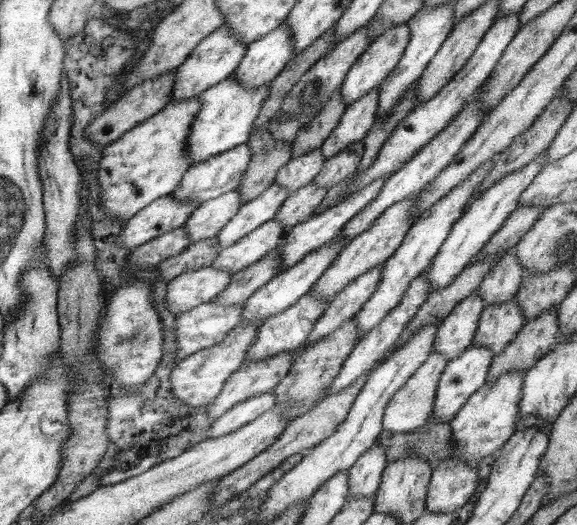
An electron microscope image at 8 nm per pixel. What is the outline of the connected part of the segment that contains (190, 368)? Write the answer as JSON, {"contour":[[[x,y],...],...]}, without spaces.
{"contour":[[[252,321],[252,324],[248,324],[248,326],[242,326],[240,323],[226,335],[225,340],[220,344],[177,362],[169,375],[176,400],[180,400],[190,408],[204,408],[213,403],[214,399],[220,395],[225,381],[244,364],[246,356],[248,356],[248,349],[250,349],[250,345],[253,345],[260,325],[262,325],[262,321]]]}

